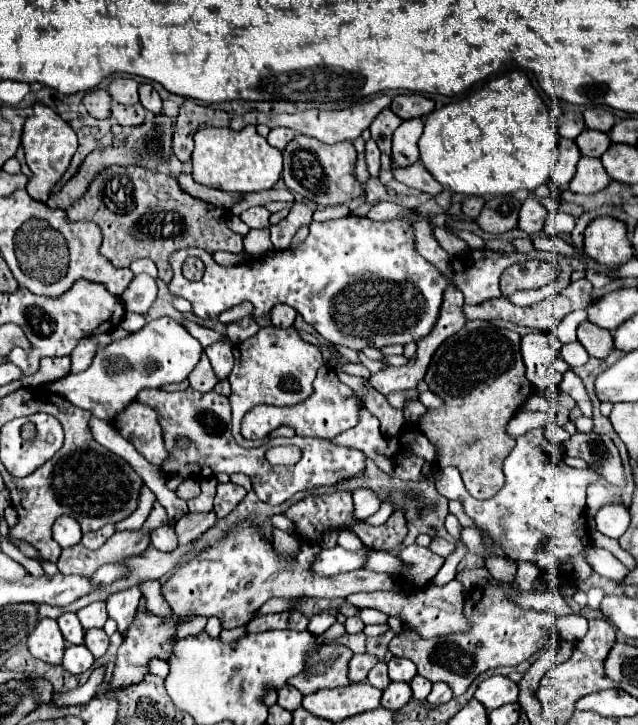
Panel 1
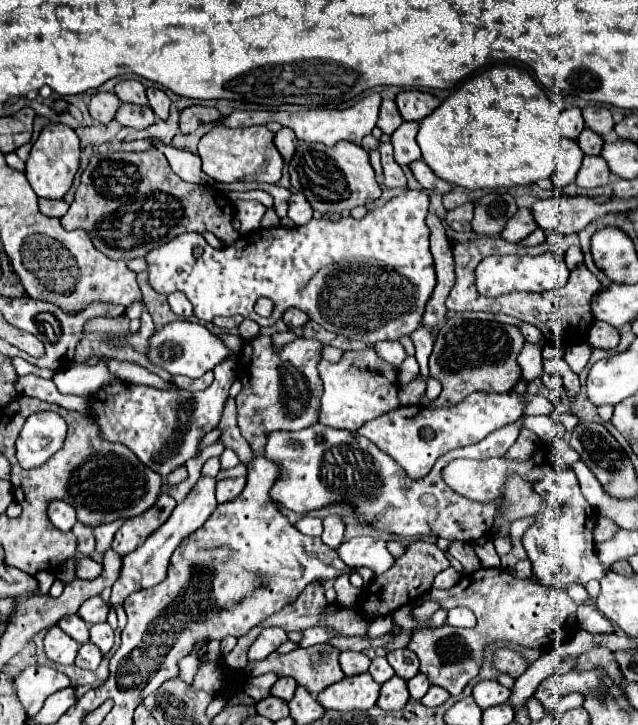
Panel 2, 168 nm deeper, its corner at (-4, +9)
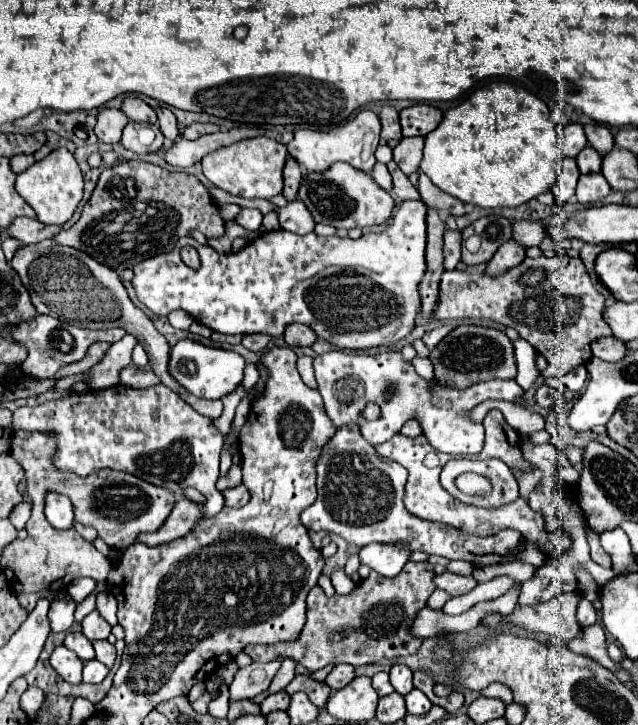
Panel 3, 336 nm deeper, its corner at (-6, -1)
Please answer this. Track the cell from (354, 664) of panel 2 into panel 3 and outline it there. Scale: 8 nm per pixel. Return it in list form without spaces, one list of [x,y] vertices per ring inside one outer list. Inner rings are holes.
[[[336,664],[334,670],[328,674],[328,678],[324,680],[332,690],[340,690],[344,688],[348,682],[352,682],[354,676],[354,666],[346,666],[346,664]]]

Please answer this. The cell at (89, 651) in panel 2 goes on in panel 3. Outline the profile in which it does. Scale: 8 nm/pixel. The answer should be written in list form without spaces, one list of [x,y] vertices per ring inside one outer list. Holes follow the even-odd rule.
[[[96,658],[84,662],[84,682],[98,684],[106,678],[106,674],[108,674],[108,668],[102,662],[98,662]]]

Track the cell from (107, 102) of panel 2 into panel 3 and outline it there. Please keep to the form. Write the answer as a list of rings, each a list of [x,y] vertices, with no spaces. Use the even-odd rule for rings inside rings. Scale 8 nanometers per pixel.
[[[102,108],[96,118],[98,118],[98,122],[94,126],[94,132],[96,132],[98,140],[106,142],[106,144],[120,142],[122,130],[128,122],[126,114],[122,110],[116,110],[116,108]]]

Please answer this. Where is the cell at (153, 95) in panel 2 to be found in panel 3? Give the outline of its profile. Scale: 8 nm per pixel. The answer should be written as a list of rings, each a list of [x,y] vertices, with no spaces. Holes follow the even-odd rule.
[[[160,106],[156,108],[156,114],[158,114],[158,128],[162,130],[162,134],[166,136],[166,140],[174,142],[178,138],[178,122],[176,122],[176,116],[172,114],[170,108],[166,106]]]

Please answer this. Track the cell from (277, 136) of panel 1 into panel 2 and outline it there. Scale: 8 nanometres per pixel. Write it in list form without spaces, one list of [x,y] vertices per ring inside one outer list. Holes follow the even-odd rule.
[[[282,128],[280,132],[276,132],[274,144],[278,148],[278,152],[284,156],[284,162],[288,164],[296,152],[296,136],[292,136],[290,128]]]

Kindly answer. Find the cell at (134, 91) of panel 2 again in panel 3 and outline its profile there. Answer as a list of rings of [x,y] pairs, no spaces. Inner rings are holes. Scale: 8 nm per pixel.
[[[128,96],[122,102],[122,112],[134,120],[134,122],[148,122],[148,124],[156,124],[156,112],[138,96]]]

